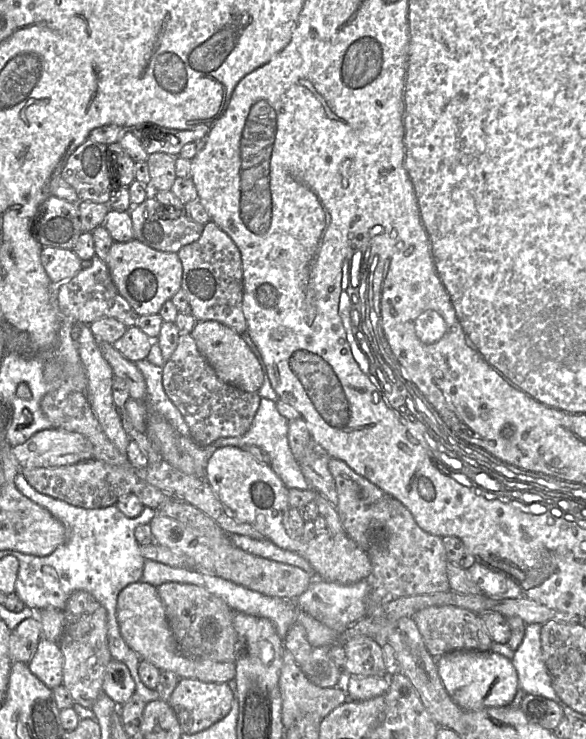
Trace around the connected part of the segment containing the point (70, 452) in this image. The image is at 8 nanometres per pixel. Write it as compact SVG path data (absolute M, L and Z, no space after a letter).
M54 428L36 433L12 451L21 469L61 467L92 459L92 447L82 434Z

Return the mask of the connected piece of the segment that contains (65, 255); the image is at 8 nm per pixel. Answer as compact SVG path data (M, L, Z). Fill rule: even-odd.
M43 247L41 263L54 285L70 280L81 268L81 261L72 249Z

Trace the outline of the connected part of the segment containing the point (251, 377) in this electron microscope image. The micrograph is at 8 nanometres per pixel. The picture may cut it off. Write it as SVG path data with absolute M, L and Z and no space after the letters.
M215 320L197 321L191 335L198 350L222 381L247 392L257 392L261 388L264 382L261 365L248 344L235 330Z

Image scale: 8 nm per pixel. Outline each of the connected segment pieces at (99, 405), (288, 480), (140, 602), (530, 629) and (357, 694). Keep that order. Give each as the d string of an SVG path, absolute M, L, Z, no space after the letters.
M77 323L79 326L78 352L87 376L87 396L91 408L100 424L100 427L109 441L119 452L126 454L129 436L121 422L120 410L115 406L112 394L114 373L111 366L104 358L98 340L95 338L89 324Z
M261 398L259 407L256 411L254 419L250 425L248 431L235 437L222 437L216 439L211 445L212 448L222 446L236 446L239 448L246 446L257 446L265 451L270 458L270 467L275 474L282 480L284 485L290 488L296 488L299 490L306 490L309 488L309 484L305 481L304 476L300 470L300 467L295 460L288 443L288 425L290 420L287 420L282 416L276 407L276 403L268 398Z
M137 581L124 587L117 596L116 619L120 634L126 644L141 659L152 663L160 671L171 671L179 678L194 678L202 682L227 683L235 678L234 662L194 659L179 651L157 589L151 584Z
M527 624L522 643L514 651L512 663L517 671L519 689L512 703L519 708L525 694L543 696L567 706L556 694L545 665L541 647L541 624Z
M344 673L340 678L340 685L348 695L348 699L364 701L384 694L389 688L388 676L361 677Z

